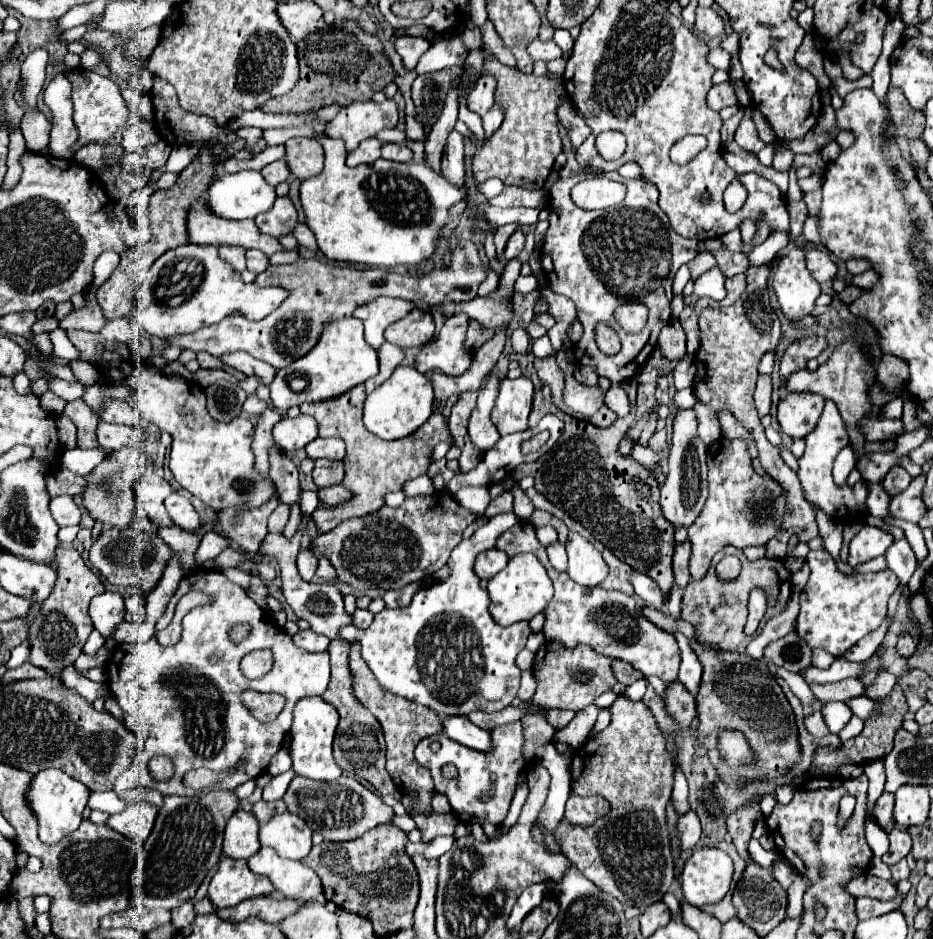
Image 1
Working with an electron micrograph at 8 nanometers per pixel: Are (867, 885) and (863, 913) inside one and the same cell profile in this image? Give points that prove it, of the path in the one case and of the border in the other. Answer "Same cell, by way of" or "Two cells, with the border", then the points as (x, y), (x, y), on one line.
Two cells, with the border (857, 898), (871, 897), (872, 899), (879, 899), (880, 901), (898, 899)

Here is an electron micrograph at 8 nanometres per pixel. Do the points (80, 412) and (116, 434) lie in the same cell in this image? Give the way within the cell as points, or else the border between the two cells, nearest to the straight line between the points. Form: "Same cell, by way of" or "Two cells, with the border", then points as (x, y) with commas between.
Two cells, with the border (99, 420), (96, 435), (97, 442), (99, 443), (99, 445), (101, 445), (101, 448)

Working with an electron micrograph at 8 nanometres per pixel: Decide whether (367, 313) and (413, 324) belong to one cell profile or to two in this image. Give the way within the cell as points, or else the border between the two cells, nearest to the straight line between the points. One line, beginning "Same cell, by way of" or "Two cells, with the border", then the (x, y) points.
Two cells, with the border (385, 340), (386, 329), (392, 323), (408, 316), (410, 311), (413, 311), (415, 308), (419, 308)

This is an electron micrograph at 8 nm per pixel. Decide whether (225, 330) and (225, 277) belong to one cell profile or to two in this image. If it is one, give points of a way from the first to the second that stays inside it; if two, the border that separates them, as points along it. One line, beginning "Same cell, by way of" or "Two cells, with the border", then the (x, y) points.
Two cells, with the border (198, 331), (202, 327), (219, 323), (222, 319), (227, 318), (227, 316), (233, 313), (244, 314), (248, 319), (253, 320)

